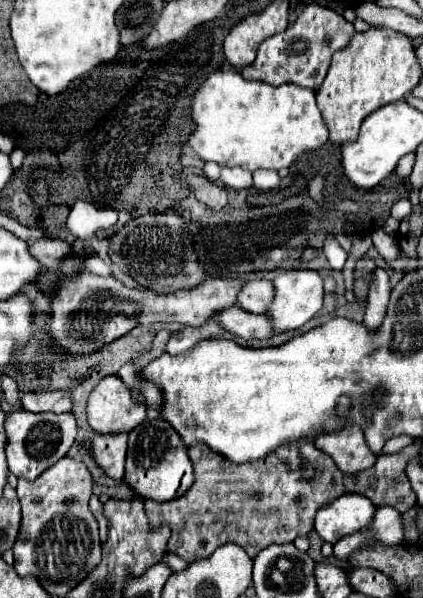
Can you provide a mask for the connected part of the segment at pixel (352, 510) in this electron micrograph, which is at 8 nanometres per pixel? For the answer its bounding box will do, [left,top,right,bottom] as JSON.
[314,494,376,544]

